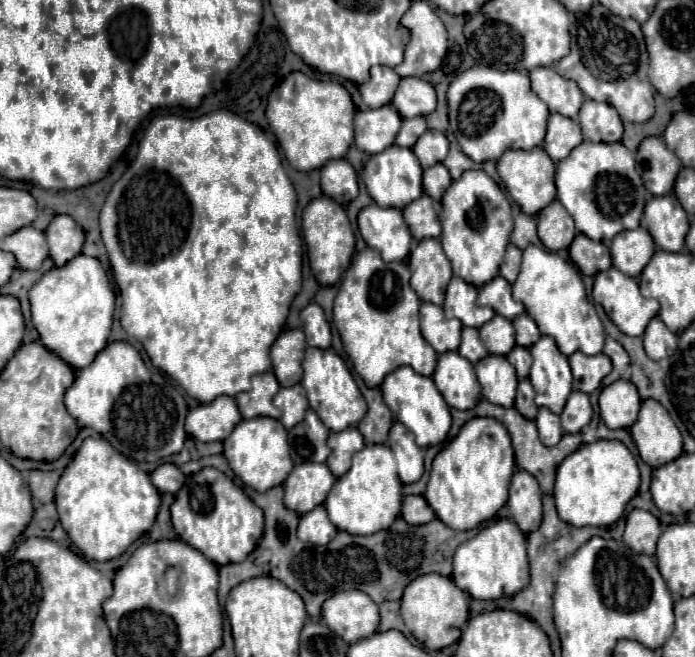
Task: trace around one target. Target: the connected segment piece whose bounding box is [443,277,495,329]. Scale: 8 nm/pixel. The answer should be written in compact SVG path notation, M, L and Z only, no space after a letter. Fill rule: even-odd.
M459 277L451 279L443 309L447 317L457 317L465 327L475 329L479 329L483 323L495 317L495 311L491 311L491 307L477 303L477 287L463 283L463 279Z

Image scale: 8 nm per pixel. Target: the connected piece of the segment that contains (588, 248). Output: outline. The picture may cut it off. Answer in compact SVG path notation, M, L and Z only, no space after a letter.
M581 233L573 239L569 255L583 275L597 275L599 271L607 271L611 267L609 247L605 243L591 241Z

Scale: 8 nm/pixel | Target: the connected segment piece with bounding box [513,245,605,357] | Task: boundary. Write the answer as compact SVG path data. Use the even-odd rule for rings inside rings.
M529 245L523 251L521 273L513 283L513 295L515 301L521 301L525 305L525 311L531 315L531 319L539 323L541 335L553 337L563 355L569 357L575 351L581 351L585 355L601 353L605 331L595 307L587 299L583 279L579 271L571 263L563 261L557 253L551 253L537 245Z

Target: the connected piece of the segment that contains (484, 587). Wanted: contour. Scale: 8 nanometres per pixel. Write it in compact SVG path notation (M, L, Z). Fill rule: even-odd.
M499 519L493 525L481 529L473 539L461 543L453 555L451 579L461 591L467 591L473 599L489 601L519 593L529 585L529 561L525 549L525 535L509 519Z

